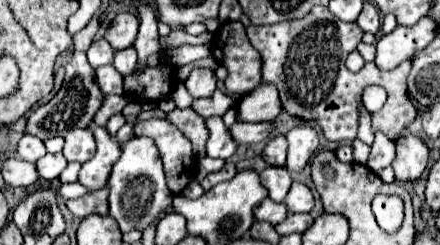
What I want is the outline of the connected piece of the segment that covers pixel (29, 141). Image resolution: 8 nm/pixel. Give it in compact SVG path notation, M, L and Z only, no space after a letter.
M23 135L21 141L19 141L19 149L17 149L19 157L25 159L25 161L39 161L47 151L45 151L45 145L39 137L33 137L33 135Z

